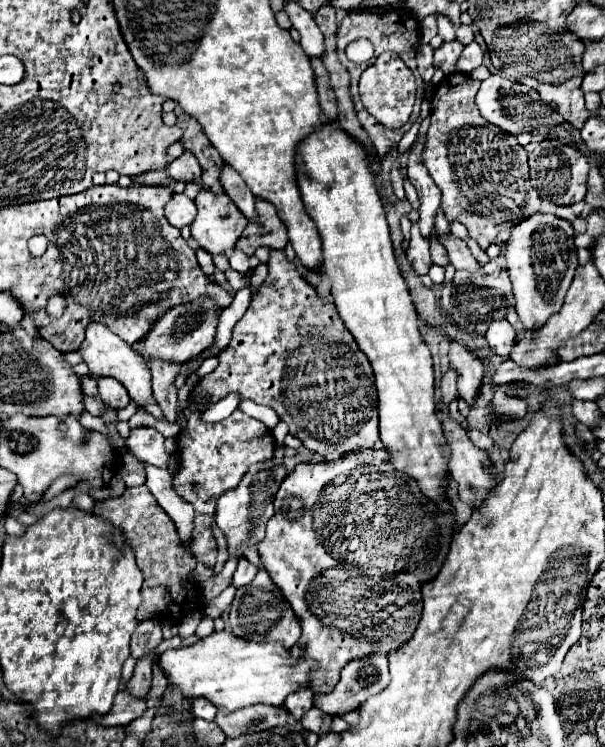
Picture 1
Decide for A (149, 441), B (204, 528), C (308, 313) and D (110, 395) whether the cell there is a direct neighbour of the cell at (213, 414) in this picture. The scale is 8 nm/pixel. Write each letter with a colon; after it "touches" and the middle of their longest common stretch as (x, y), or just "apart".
A: apart
B: touches (217, 420)
C: touches (220, 399)
D: apart

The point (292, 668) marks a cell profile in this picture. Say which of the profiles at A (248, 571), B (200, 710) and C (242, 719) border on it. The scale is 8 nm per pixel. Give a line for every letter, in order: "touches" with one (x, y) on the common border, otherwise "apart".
A: apart
B: touches (207, 700)
C: touches (232, 710)

